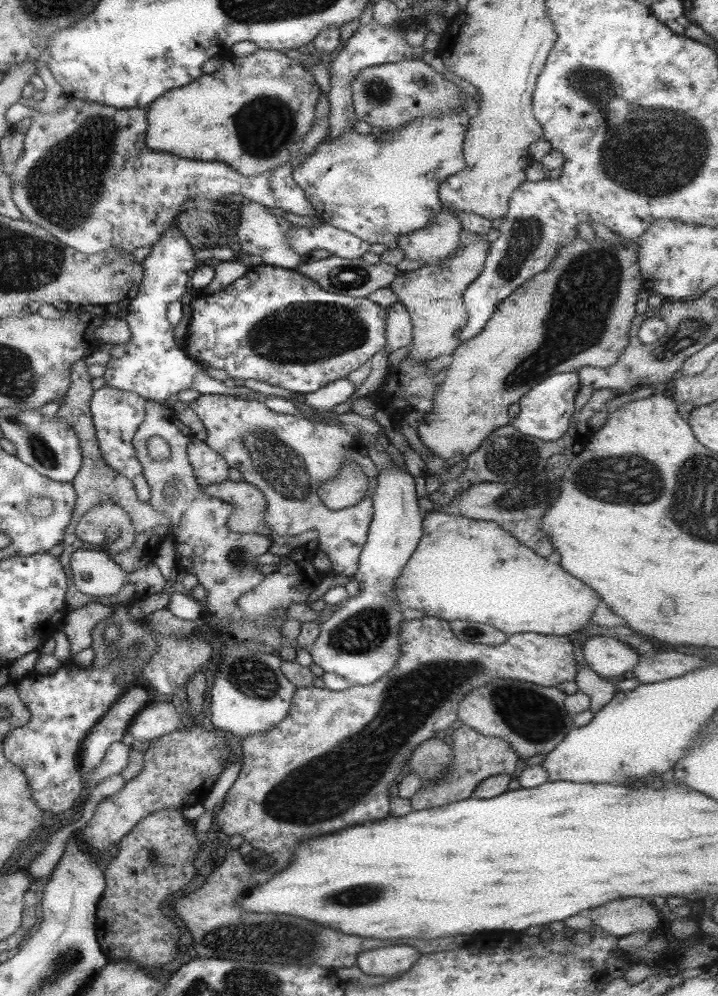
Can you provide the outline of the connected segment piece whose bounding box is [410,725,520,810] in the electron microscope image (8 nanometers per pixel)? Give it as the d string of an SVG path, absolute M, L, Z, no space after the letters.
M465 725L455 729L450 737L453 741L450 745L451 750L453 750L451 765L447 767L447 771L443 775L422 782L419 789L410 797L413 810L435 808L443 806L443 804L449 804L449 802L455 802L455 800L465 800L471 796L475 786L487 776L511 775L517 768L517 762L520 758L509 747L509 743L505 742L505 739L479 734Z

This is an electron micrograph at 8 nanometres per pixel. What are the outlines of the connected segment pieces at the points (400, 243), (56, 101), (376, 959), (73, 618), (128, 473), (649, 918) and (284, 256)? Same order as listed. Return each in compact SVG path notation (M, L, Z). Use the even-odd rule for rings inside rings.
M439 211L423 228L399 236L396 247L403 252L403 259L432 266L445 259L459 244L461 230L455 215Z
M39 65L37 75L44 84L43 98L39 102L36 102L32 97L24 99L20 97L22 103L27 107L36 107L40 113L63 111L63 108L68 101L68 97L61 92L61 86L55 82L49 69L45 65Z
M393 946L367 950L357 956L357 968L369 976L393 976L411 968L419 958L419 952L411 946Z
M96 602L67 611L62 621L62 630L68 640L69 658L73 659L75 653L91 646L93 626L106 620L110 615L111 607Z
M103 385L92 392L88 407L103 462L114 472L132 483L136 498L141 502L148 502L151 488L142 476L142 467L135 458L135 448L131 444L131 437L137 431L139 424L143 422L146 402L145 399L140 398L134 392L125 392Z
M625 898L607 902L599 908L589 910L589 918L611 936L625 936L634 932L656 928L659 918L649 902L641 898Z
M249 200L239 204L239 216L240 220L236 228L236 235L239 246L242 247L240 251L245 255L251 254L251 256L259 256L263 265L293 270L296 270L304 260L310 260L309 253L299 256L295 250L291 250L291 248L287 246L287 238L285 238L285 235L287 235L287 231L289 231L291 227L295 227L295 225L285 220L283 216L281 216L281 213Z

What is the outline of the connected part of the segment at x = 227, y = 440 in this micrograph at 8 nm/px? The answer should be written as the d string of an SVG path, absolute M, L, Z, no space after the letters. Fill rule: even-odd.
M200 395L188 404L206 429L204 443L223 457L228 468L233 468L243 477L243 481L255 486L263 493L267 509L263 515L263 524L271 532L279 536L295 536L302 532L313 530L317 533L316 546L319 553L327 555L332 574L342 574L352 577L358 567L358 556L362 544L365 544L367 531L372 516L372 492L376 487L376 470L371 459L364 453L359 439L353 437L349 428L341 425L332 416L333 423L309 421L301 415L275 414L268 410L262 399L257 397L241 398L233 395ZM351 459L362 468L362 474L367 478L367 491L363 499L353 506L338 510L329 510L317 496L316 489L323 481L332 480L340 468L341 461Z

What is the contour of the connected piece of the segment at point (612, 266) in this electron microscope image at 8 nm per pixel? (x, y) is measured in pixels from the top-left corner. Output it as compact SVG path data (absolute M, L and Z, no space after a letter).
M575 236L575 240L571 244L561 246L557 252L557 256L549 264L543 272L534 274L528 278L523 284L520 284L515 291L505 297L495 309L495 312L489 317L489 320L483 325L483 328L476 336L465 340L459 344L458 348L452 353L452 360L442 371L442 378L437 383L434 395L431 399L433 402L433 410L425 413L425 419L417 425L417 438L421 440L421 444L433 456L437 456L439 460L443 460L444 466L450 468L452 465L465 460L484 440L484 438L495 428L499 428L509 424L510 419L507 415L508 407L523 398L528 390L539 382L552 376L559 376L561 373L576 372L579 368L591 366L592 368L609 367L618 360L618 355L628 344L628 330L631 325L631 319L635 317L635 302L639 297L644 296L642 289L642 278L637 264L637 249L639 244L636 240L625 240L621 236L617 236L619 244L611 244L605 242L597 236L593 236L593 240L582 240L579 236Z

